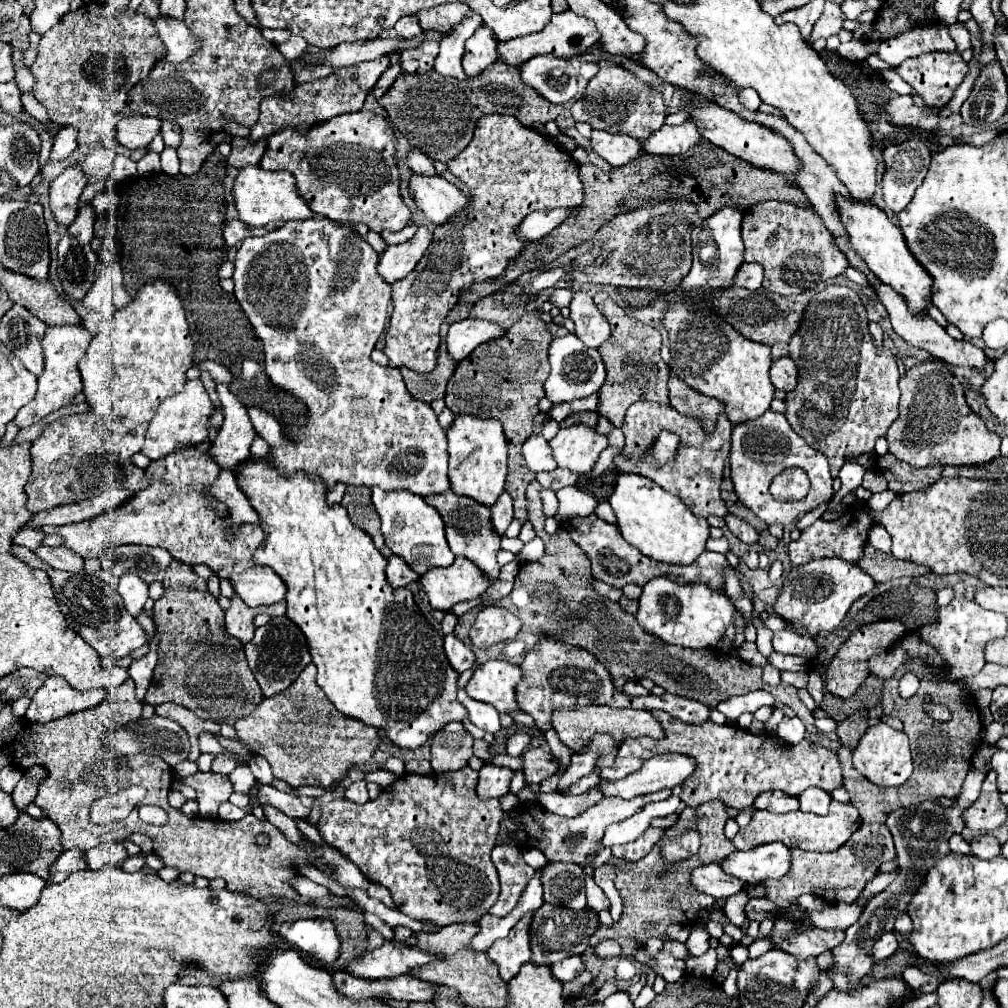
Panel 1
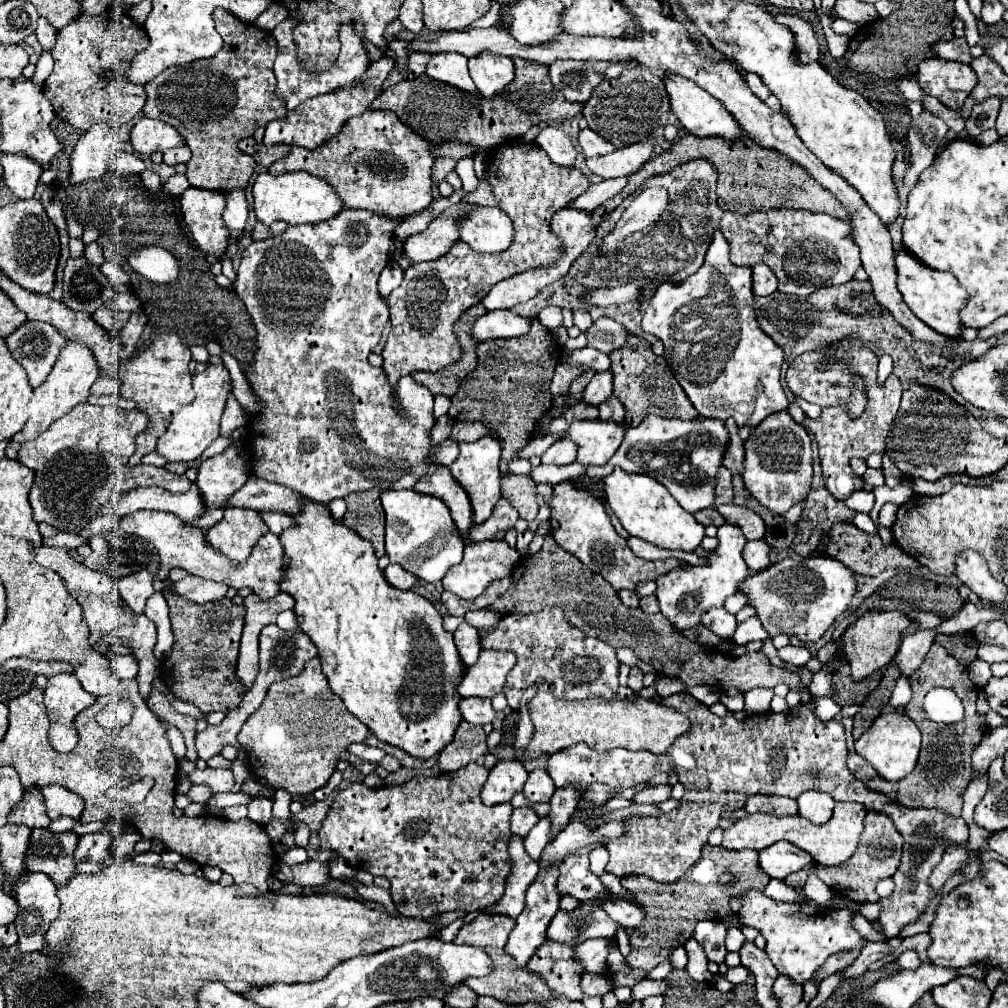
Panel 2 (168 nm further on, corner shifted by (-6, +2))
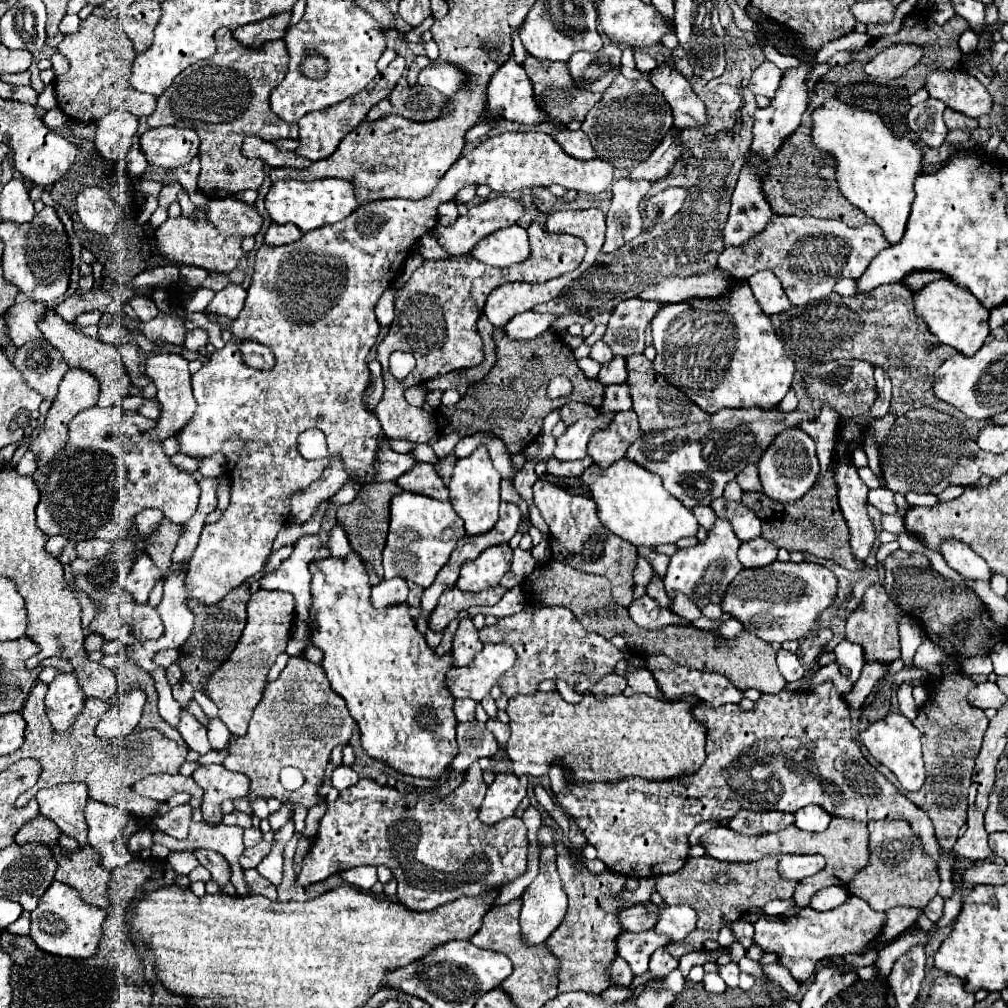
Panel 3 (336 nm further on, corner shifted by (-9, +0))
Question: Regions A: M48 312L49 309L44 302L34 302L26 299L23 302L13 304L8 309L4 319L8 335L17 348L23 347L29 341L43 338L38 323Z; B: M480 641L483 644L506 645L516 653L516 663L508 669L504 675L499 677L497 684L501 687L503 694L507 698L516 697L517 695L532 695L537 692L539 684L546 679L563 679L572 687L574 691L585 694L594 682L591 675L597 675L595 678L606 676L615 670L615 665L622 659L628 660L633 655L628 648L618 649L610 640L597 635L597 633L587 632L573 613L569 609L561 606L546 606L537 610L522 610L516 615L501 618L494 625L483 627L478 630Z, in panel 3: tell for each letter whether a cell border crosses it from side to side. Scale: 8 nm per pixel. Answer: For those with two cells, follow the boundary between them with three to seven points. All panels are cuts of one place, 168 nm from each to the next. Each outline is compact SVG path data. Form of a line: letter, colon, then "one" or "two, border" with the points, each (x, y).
A: one
B: one

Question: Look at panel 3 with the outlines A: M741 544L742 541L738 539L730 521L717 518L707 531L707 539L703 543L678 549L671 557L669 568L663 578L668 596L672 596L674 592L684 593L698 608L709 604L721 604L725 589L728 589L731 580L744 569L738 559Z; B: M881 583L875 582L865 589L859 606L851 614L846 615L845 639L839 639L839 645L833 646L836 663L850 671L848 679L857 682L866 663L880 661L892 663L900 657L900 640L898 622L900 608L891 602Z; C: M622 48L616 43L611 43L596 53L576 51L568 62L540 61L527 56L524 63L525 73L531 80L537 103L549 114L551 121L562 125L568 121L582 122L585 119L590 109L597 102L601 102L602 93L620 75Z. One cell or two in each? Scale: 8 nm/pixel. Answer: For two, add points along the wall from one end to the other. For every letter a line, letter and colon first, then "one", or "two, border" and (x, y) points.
A: one
B: two, border (844, 639), (857, 642), (860, 645), (866, 662)
C: two, border (567, 62), (568, 71), (577, 85), (590, 91), (601, 93)

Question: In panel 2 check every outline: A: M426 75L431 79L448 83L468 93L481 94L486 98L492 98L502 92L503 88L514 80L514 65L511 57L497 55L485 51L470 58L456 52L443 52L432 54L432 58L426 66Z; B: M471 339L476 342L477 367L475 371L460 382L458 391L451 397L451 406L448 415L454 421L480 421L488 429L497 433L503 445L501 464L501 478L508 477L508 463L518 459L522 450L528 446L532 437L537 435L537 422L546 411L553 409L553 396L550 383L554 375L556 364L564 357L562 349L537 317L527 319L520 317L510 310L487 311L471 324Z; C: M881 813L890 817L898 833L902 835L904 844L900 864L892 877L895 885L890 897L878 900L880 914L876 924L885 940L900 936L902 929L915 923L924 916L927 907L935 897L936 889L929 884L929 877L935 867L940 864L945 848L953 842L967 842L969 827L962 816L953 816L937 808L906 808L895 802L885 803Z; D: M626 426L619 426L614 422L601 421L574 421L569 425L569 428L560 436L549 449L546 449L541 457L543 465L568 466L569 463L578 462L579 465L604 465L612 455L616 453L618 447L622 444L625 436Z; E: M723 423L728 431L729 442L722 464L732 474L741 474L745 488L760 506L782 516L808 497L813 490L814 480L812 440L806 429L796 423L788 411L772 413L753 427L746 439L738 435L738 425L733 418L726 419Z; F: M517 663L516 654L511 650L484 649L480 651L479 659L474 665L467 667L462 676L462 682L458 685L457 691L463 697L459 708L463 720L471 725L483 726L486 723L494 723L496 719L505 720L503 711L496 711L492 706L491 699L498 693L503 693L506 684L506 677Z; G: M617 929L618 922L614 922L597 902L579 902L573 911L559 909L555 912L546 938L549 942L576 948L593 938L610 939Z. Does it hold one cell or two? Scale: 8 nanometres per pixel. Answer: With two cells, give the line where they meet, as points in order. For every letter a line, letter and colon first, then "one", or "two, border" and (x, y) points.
A: two, border (469, 58), (467, 61), (468, 74), (479, 93)
B: two, border (531, 319), (530, 325), (524, 334), (494, 338), (477, 344)
C: one
D: two, border (560, 437), (568, 438), (574, 444), (576, 447), (576, 461)
E: two, border (744, 439), (744, 456), (741, 473)
F: two, border (463, 698), (479, 696), (490, 699)
G: one

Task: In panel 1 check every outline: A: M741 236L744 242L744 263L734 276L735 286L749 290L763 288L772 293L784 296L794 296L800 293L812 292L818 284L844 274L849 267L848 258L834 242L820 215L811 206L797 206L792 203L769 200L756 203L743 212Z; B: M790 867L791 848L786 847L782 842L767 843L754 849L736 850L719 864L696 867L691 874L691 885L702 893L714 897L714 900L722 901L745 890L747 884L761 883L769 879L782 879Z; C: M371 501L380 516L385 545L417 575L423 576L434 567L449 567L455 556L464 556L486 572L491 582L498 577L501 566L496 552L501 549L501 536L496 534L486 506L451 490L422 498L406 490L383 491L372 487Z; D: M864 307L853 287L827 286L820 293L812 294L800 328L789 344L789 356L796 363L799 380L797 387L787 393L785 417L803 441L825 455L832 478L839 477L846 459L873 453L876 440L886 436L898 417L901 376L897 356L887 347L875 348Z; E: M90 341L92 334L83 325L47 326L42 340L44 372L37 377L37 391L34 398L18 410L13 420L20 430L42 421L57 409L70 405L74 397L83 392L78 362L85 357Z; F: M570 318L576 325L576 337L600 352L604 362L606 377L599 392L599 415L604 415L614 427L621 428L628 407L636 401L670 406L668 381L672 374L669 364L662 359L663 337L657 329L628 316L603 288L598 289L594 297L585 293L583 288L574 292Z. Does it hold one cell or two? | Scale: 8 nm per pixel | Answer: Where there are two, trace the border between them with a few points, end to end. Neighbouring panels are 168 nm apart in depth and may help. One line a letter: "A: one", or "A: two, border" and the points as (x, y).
A: two, border (745, 262), (754, 261), (761, 266), (763, 269), (762, 287)
B: two, border (719, 863), (719, 866), (725, 872), (737, 876), (746, 884)
C: two, border (423, 497), (436, 509), (441, 517), (447, 544), (455, 555)
D: one
E: one
F: two, border (593, 297), (593, 303), (597, 310), (610, 325), (610, 335), (596, 349)

